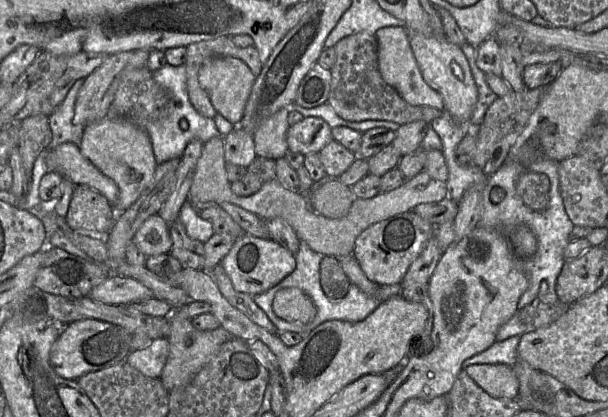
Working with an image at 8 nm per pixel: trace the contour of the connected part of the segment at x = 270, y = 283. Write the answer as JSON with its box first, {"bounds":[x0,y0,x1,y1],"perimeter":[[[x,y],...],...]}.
{"bounds":[221,234,296,296],"perimeter":[[[250,234],[237,239],[221,264],[234,289],[251,296],[273,288],[296,268],[295,256],[284,246],[270,238],[264,239]]]}

